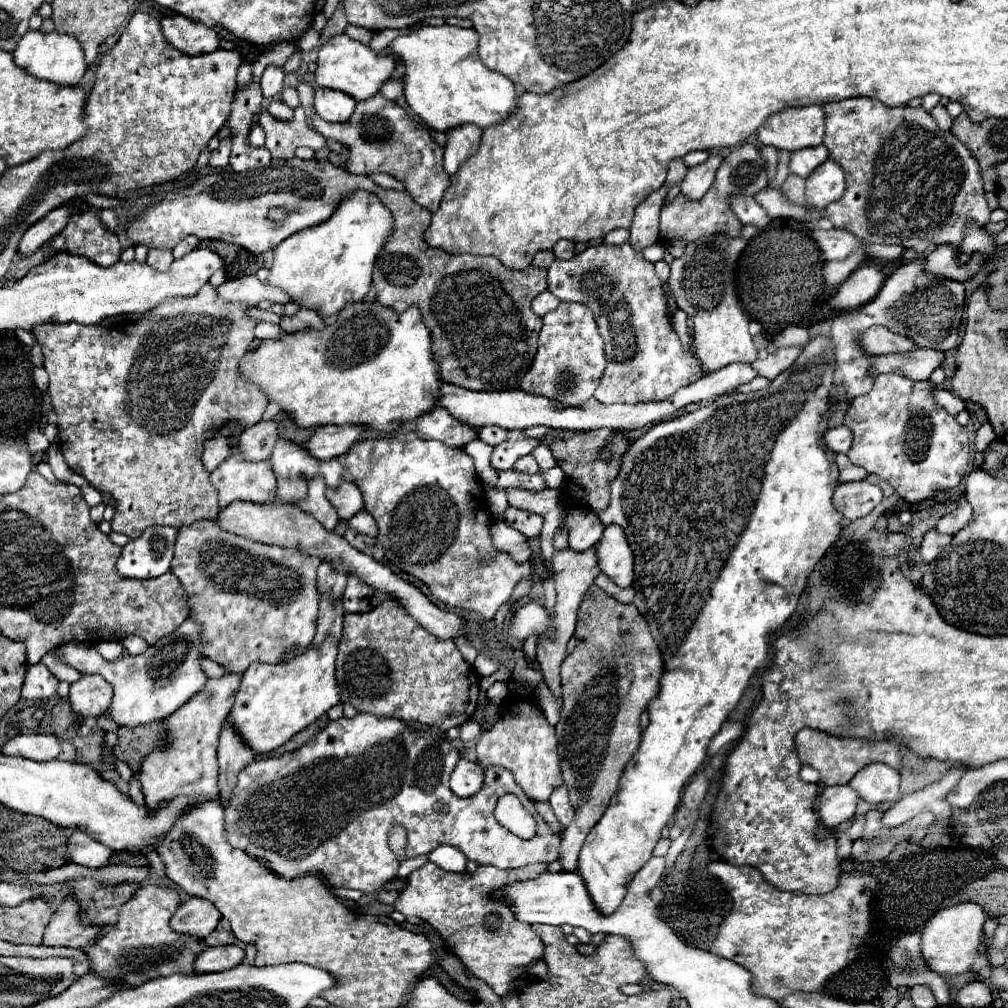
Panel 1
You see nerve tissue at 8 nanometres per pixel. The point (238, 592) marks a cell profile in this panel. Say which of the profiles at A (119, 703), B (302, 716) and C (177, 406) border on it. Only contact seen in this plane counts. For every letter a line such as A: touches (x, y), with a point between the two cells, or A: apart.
A: touches (200, 634)
B: touches (276, 663)
C: touches (196, 522)

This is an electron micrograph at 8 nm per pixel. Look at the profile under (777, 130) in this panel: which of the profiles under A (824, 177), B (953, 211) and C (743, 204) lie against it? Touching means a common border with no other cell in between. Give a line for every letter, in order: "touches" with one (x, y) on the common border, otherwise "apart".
A: apart
B: touches (824, 125)
C: apart

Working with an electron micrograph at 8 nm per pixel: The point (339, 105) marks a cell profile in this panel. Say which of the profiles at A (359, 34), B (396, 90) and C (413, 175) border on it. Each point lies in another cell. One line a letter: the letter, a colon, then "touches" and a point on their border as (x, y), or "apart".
A: apart
B: apart
C: touches (335, 122)

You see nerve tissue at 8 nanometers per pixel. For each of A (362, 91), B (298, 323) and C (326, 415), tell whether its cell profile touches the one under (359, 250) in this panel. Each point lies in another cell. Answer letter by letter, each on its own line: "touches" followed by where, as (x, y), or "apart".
A: apart
B: touches (311, 309)
C: touches (348, 304)

